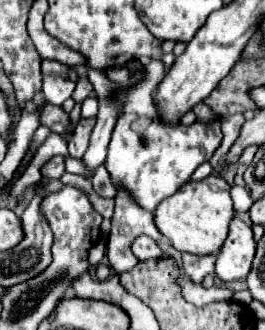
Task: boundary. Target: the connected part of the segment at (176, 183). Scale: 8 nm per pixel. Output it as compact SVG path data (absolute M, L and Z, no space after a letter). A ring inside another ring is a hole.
M151 59L145 70L143 82L119 94L123 112L111 136L105 168L117 188L125 190L137 206L153 212L163 198L171 196L191 180L191 174L199 164L207 162L213 156L223 140L223 132L219 118L209 118L211 122L195 120L191 126L167 124L155 110L151 98L164 78L166 68L161 60Z

